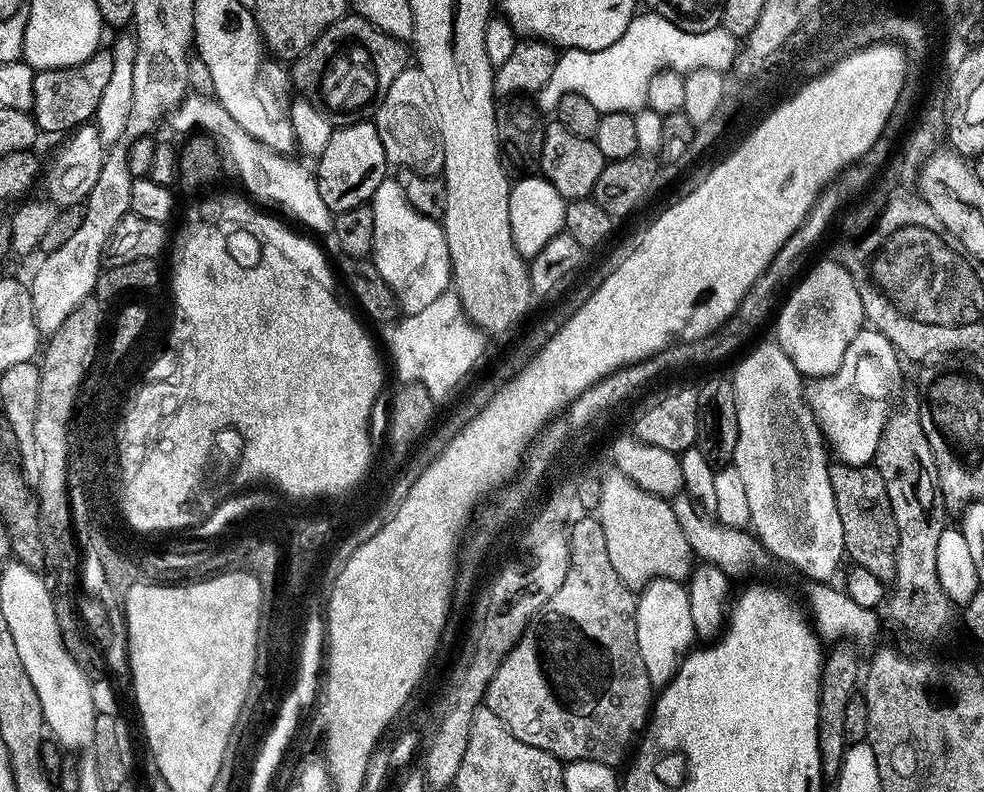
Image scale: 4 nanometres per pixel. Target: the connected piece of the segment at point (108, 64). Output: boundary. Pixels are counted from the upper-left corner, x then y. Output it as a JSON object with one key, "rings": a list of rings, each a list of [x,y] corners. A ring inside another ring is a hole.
{"rings":[[[99,50],[90,58],[86,58],[86,62],[75,64],[69,68],[39,69],[33,78],[33,104],[31,108],[32,116],[36,119],[37,129],[41,133],[64,132],[63,134],[68,134],[79,128],[81,124],[89,123],[95,117],[102,93],[112,77],[112,62],[111,51]]]}

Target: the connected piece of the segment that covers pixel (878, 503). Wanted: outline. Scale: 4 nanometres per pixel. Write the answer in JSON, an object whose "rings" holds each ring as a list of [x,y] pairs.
{"rings":[[[829,463],[828,478],[834,492],[838,516],[842,521],[845,553],[855,565],[865,567],[881,582],[889,583],[897,575],[898,526],[895,525],[893,507],[888,500],[885,477],[880,475],[873,464],[839,463]]]}

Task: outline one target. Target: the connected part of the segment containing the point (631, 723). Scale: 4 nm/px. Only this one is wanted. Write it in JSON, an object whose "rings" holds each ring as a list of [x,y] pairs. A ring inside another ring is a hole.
{"rings":[[[585,514],[571,525],[568,532],[568,557],[570,566],[566,570],[566,578],[562,578],[562,586],[544,603],[543,612],[540,612],[536,619],[528,625],[528,628],[521,634],[519,642],[510,650],[510,654],[506,654],[502,666],[498,666],[498,674],[494,674],[484,695],[484,704],[508,727],[510,734],[514,734],[514,738],[526,742],[526,746],[538,746],[542,750],[551,752],[561,762],[593,760],[616,766],[619,765],[618,762],[624,755],[627,757],[633,751],[638,737],[643,733],[650,719],[654,703],[654,685],[652,679],[646,674],[646,666],[642,666],[642,654],[638,654],[637,597],[634,595],[633,589],[625,584],[623,578],[618,574],[618,570],[614,570],[614,562],[610,562],[610,554],[606,554],[606,538],[602,534],[599,519]]]}

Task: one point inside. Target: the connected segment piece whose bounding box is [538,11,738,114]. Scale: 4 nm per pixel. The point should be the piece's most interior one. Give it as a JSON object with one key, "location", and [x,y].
{"location":[616,79]}

